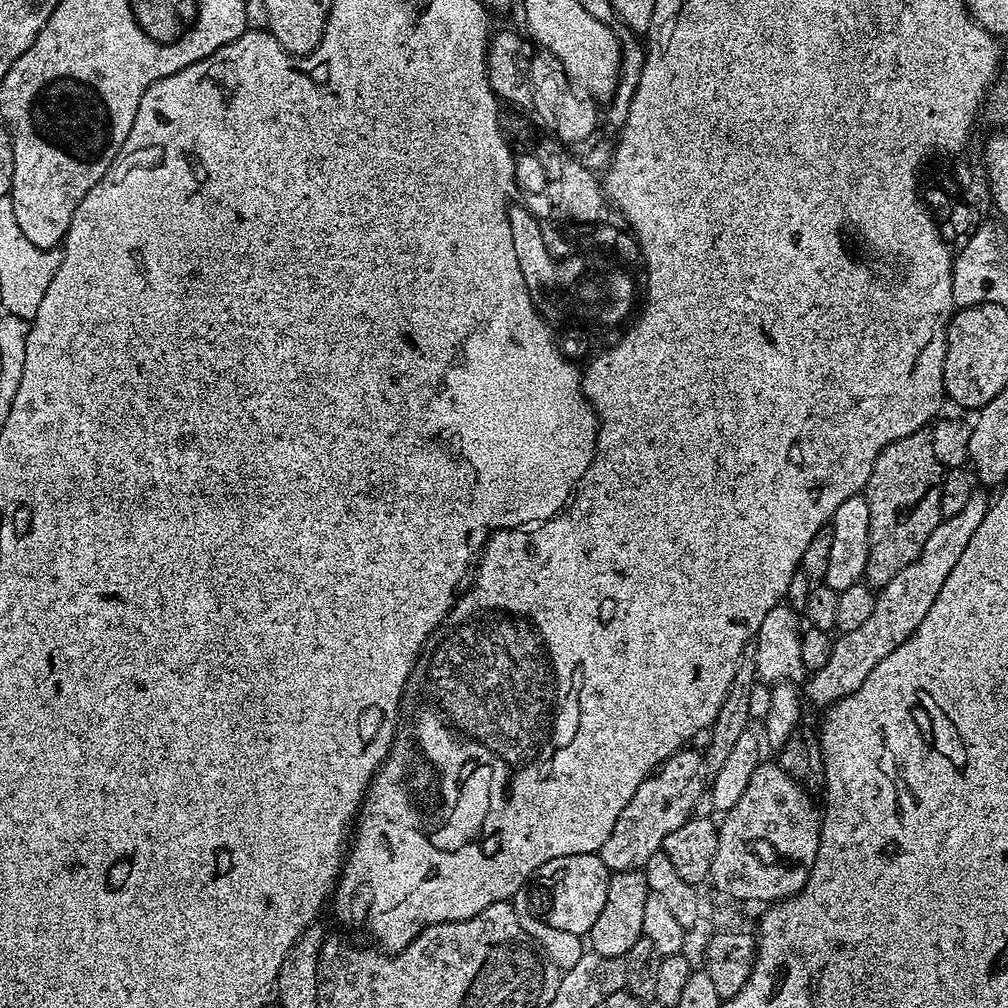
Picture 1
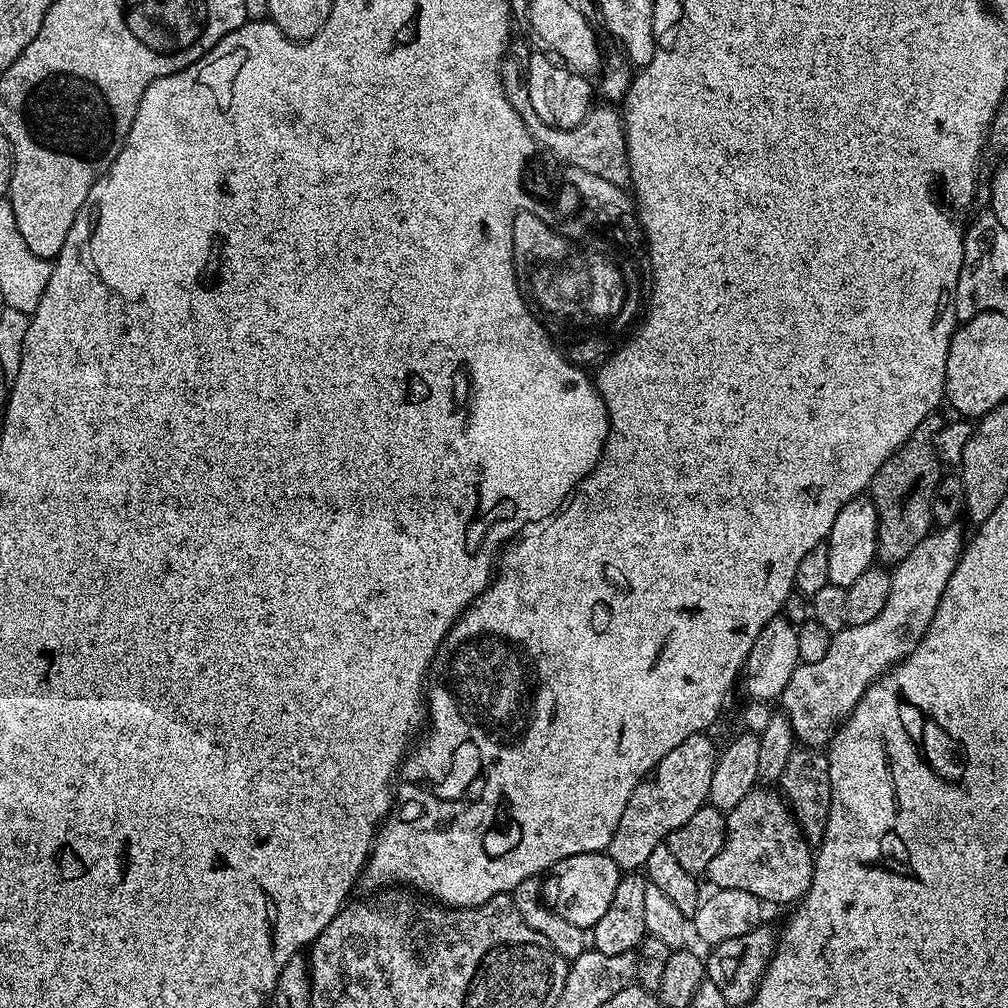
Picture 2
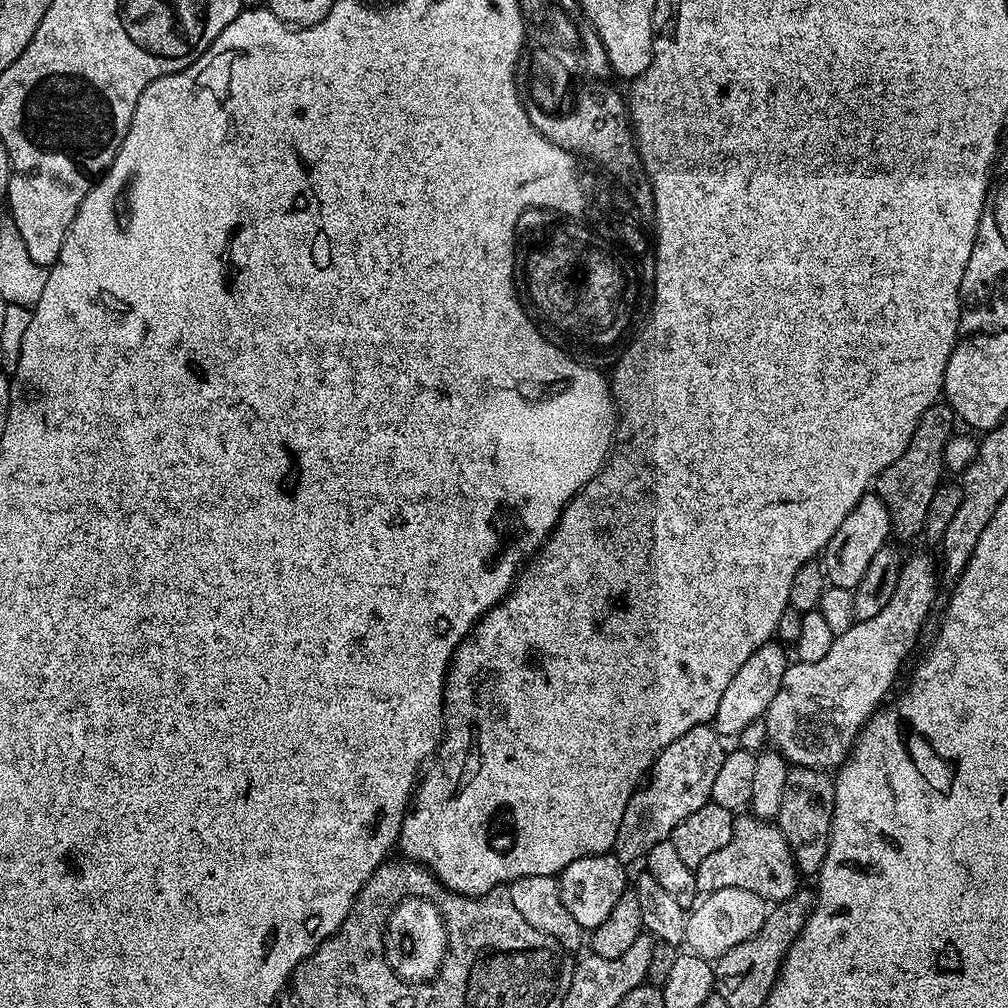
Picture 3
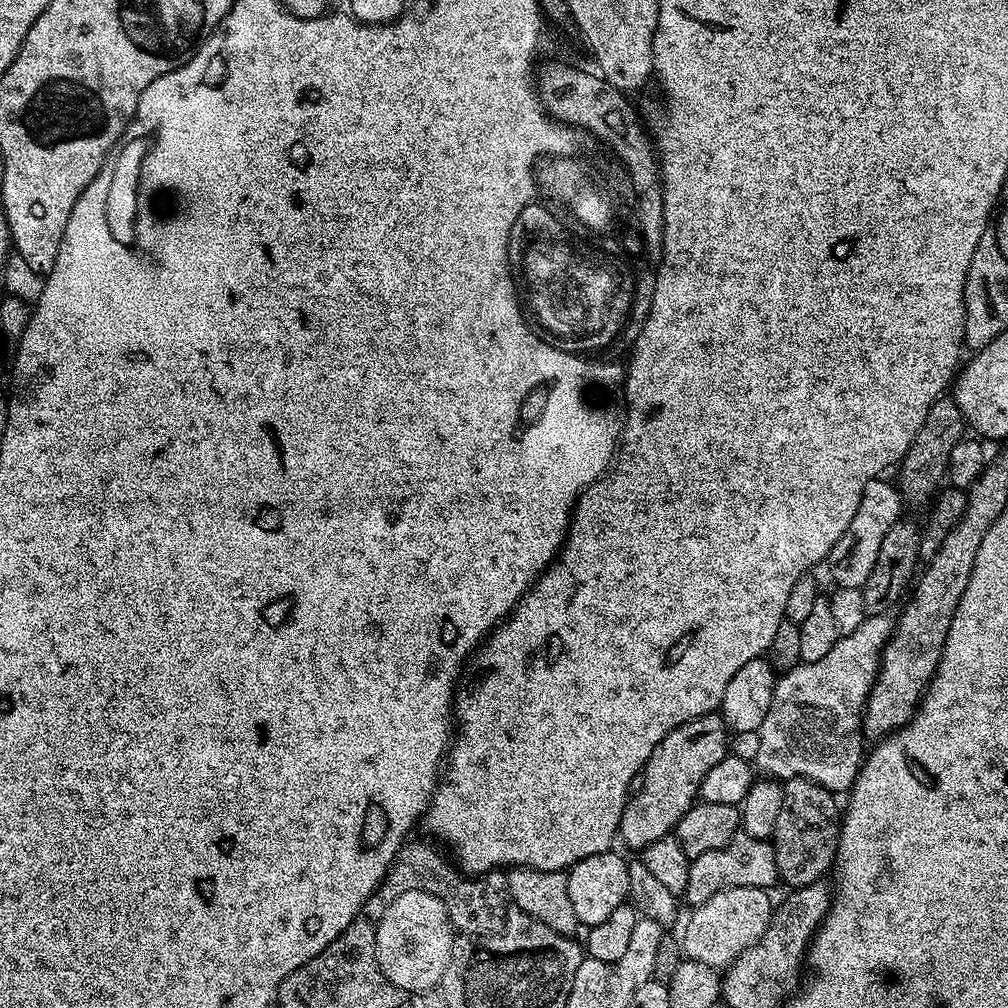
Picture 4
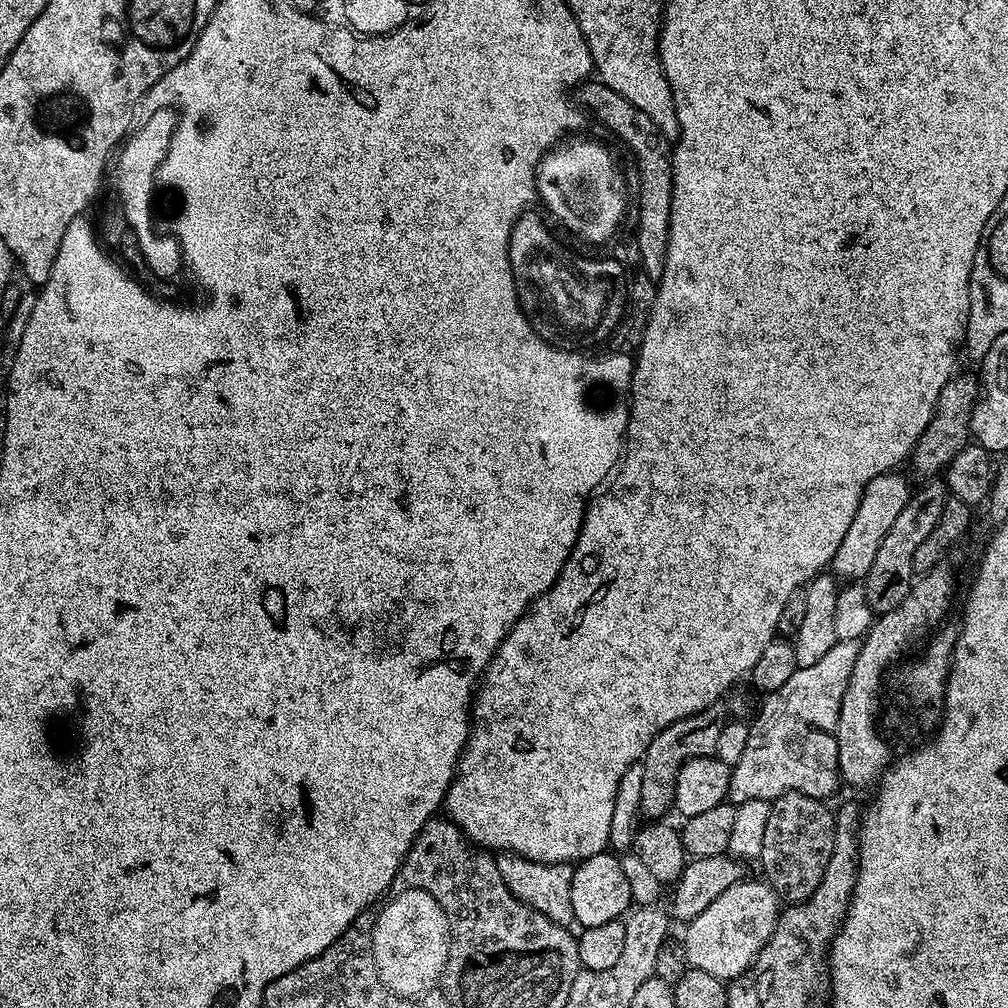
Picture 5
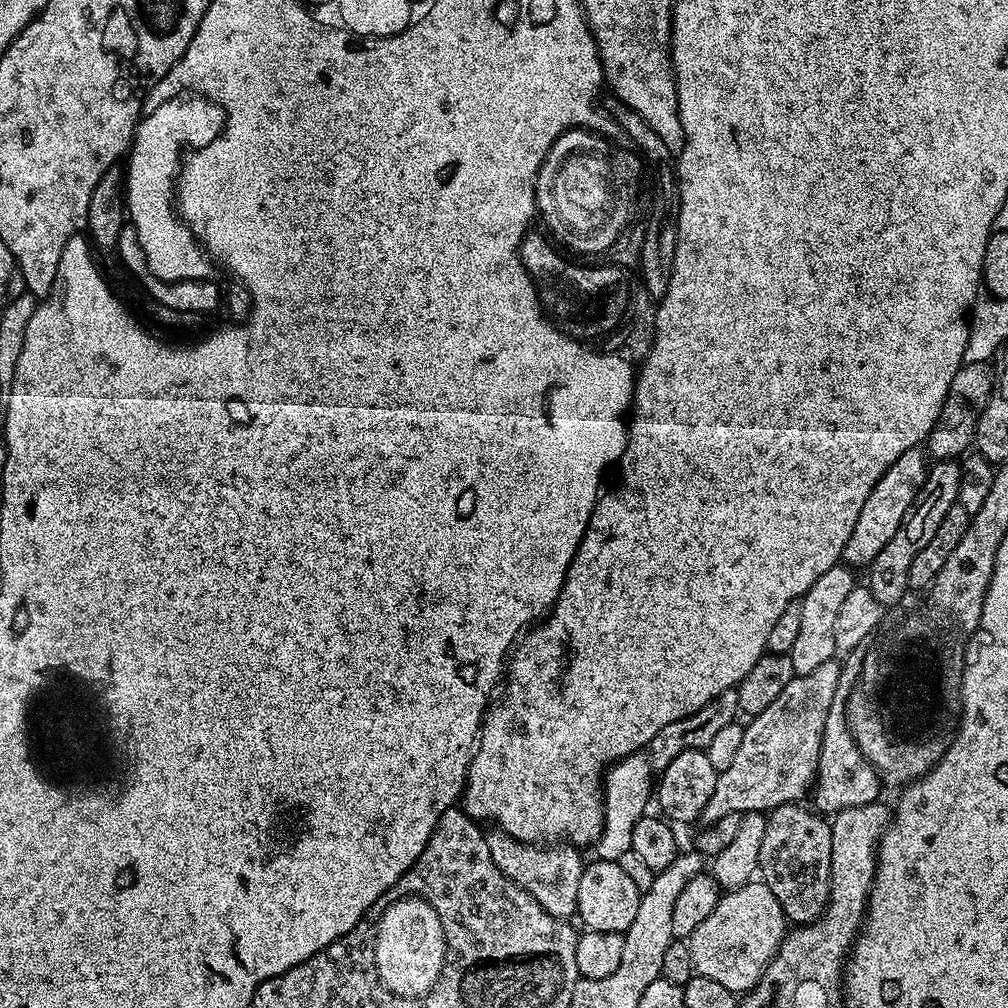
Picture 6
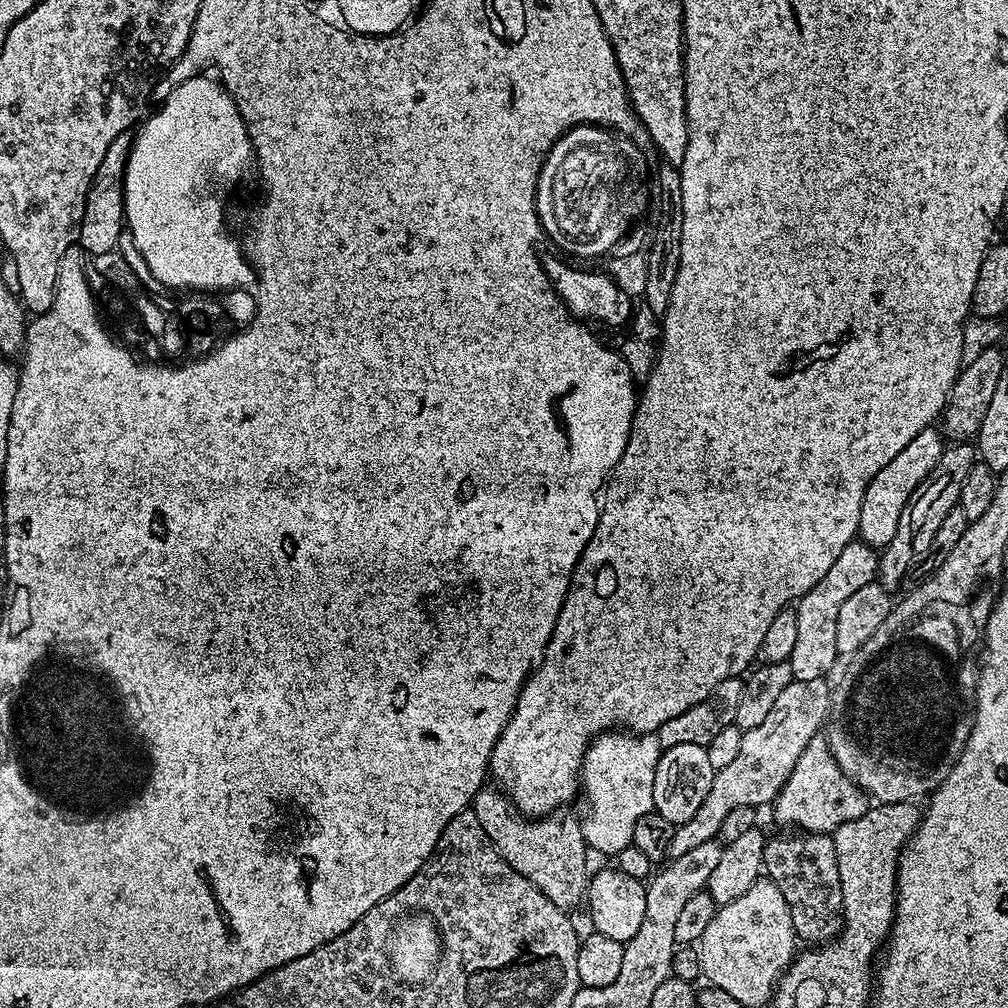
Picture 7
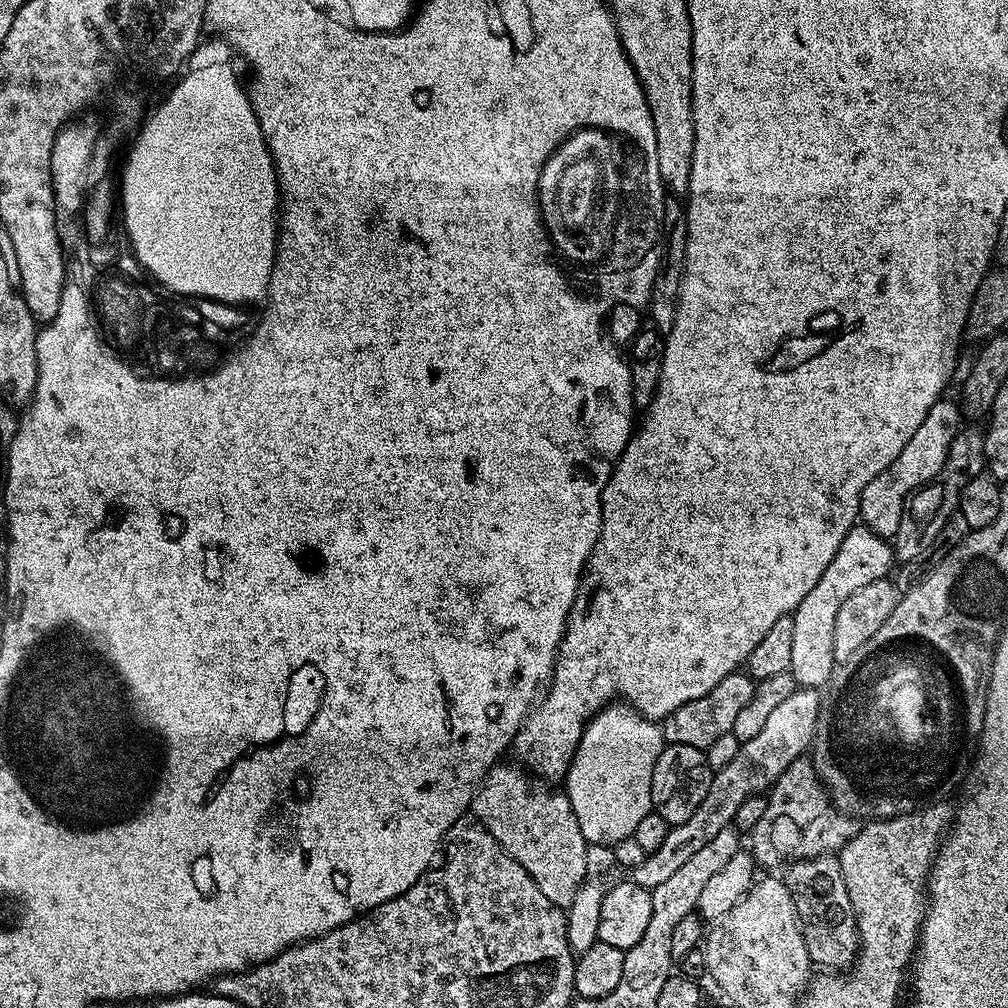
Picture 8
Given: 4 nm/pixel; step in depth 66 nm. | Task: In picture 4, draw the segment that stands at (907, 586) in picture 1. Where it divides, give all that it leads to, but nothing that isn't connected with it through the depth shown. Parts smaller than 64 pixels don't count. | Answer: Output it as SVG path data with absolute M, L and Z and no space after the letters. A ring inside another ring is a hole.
M891 615L868 616L862 626L858 626L858 630L841 636L830 654L818 658L818 662L802 662L796 668L787 669L775 681L773 701L770 702L766 718L758 731L759 749L754 768L761 777L783 782L801 776L821 784L833 794L844 794L851 789L862 763L862 713L867 705L868 695L872 692L872 685L876 683L880 658L892 636L893 627L894 620Z

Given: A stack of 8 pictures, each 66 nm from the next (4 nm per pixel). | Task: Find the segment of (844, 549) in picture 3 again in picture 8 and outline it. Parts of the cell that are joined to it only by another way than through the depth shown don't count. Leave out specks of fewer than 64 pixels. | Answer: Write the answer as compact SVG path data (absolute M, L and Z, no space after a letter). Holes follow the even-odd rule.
M941 398L936 401L934 406L930 406L930 414L926 414L926 422L918 426L918 430L902 446L902 454L874 478L862 490L860 499L860 515L863 527L874 530L874 534L885 538L894 538L898 534L898 526L902 522L904 505L909 496L920 487L921 484L928 484L942 470L946 458L950 454L950 442L959 434L962 427L960 421L960 412L962 408L959 403L956 404L949 398Z

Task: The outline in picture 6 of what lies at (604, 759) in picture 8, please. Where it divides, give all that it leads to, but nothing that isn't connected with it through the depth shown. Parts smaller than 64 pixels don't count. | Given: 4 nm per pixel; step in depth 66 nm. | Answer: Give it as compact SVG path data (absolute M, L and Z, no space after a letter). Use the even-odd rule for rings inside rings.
M639 752L609 767L605 773L603 830L594 845L595 855L599 859L618 862L622 854L631 851L634 825L638 818L647 813L653 792L654 769L647 755Z

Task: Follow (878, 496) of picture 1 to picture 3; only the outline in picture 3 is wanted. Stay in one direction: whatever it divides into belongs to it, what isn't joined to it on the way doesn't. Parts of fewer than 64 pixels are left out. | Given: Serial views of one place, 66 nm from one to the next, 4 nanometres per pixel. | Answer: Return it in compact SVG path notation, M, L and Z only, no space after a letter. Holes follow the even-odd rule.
M946 402L931 404L922 414L918 426L914 430L914 438L910 438L910 446L906 446L906 454L898 458L886 470L882 470L874 481L874 490L888 507L892 531L904 540L919 537L924 531L926 509L930 506L930 498L934 498L934 490L945 479L944 447L954 434L954 426L958 421L956 413Z

